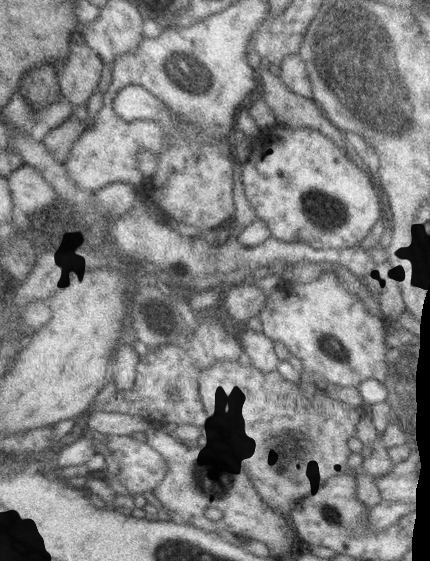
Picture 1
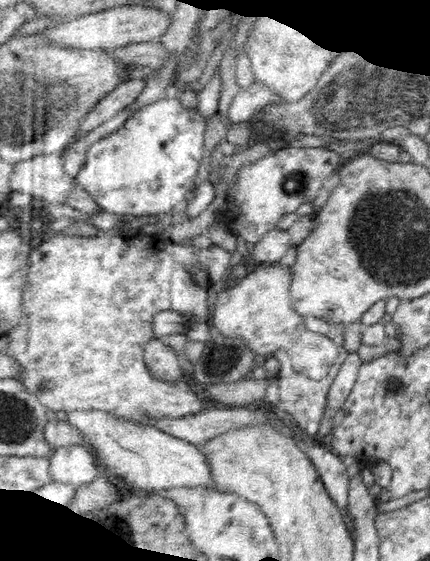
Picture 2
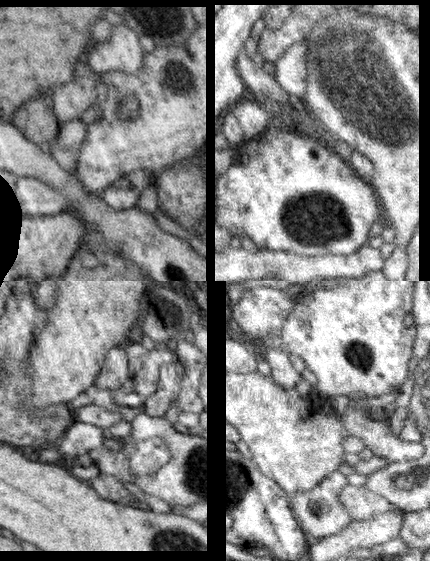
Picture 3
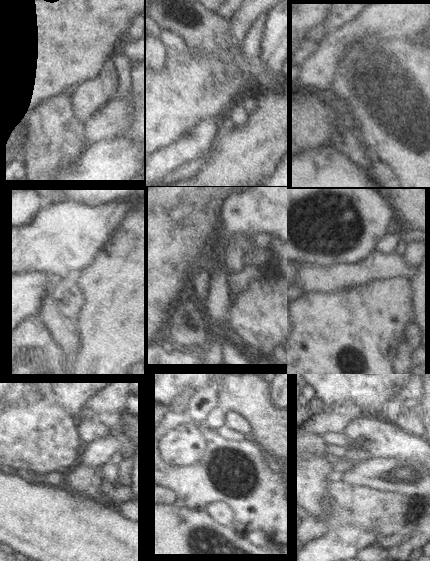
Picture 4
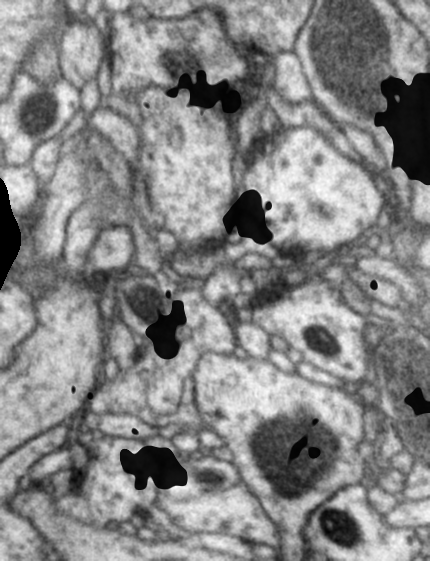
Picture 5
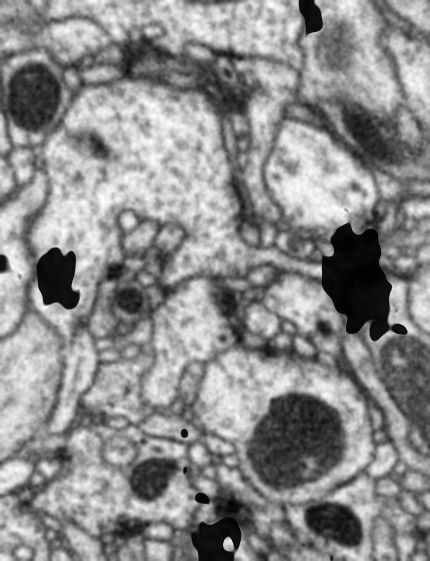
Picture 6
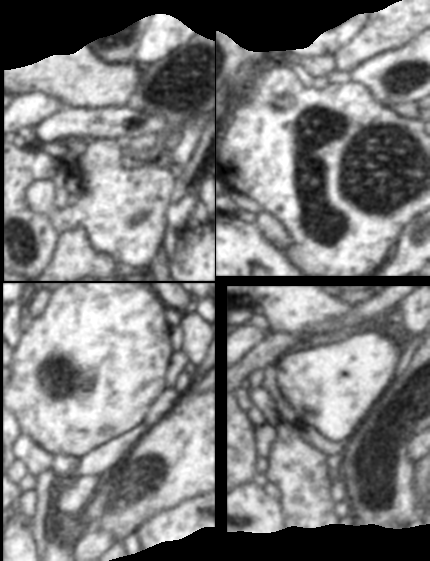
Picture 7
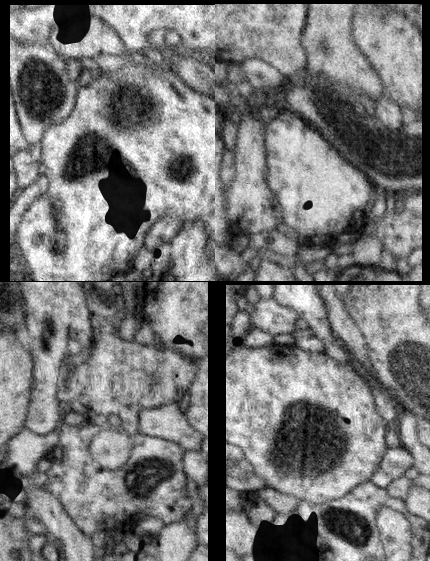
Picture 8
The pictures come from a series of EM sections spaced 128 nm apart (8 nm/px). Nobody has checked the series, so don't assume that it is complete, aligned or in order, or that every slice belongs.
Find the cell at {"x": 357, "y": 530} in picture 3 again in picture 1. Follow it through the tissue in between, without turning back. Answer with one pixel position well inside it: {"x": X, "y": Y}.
{"x": 379, "y": 518}

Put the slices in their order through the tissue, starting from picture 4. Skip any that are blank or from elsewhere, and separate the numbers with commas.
4, 3, 1, 5, 2, 6, 8, 7

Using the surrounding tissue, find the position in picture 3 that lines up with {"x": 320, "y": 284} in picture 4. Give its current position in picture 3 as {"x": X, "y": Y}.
{"x": 315, "y": 279}

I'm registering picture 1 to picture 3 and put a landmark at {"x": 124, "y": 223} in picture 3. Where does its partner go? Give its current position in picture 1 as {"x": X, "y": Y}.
{"x": 133, "y": 216}

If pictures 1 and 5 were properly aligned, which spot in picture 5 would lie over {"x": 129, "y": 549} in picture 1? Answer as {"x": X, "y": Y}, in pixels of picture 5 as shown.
{"x": 120, "y": 558}

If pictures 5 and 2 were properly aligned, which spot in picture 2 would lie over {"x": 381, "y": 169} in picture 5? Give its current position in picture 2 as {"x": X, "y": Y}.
{"x": 144, "y": 91}

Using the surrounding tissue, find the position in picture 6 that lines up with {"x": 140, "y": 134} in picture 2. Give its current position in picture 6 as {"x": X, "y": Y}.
{"x": 342, "y": 176}

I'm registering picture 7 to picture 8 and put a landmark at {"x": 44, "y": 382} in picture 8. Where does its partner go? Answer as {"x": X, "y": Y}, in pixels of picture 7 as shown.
{"x": 104, "y": 128}

